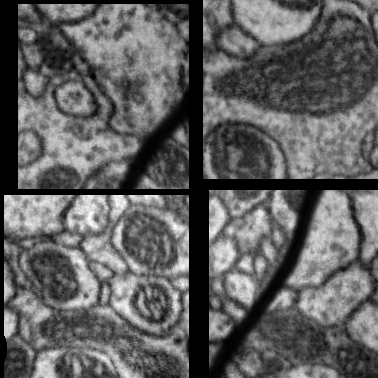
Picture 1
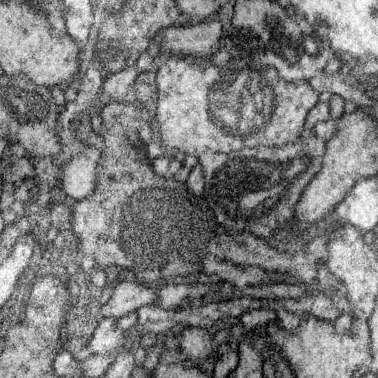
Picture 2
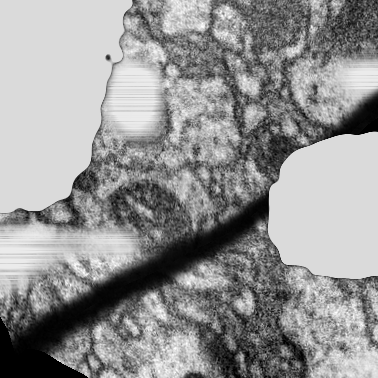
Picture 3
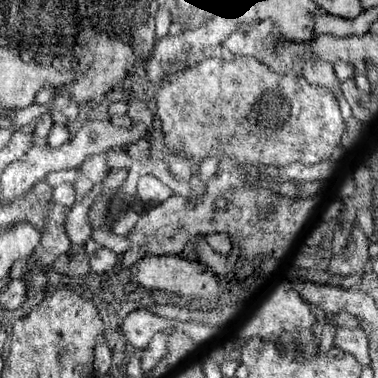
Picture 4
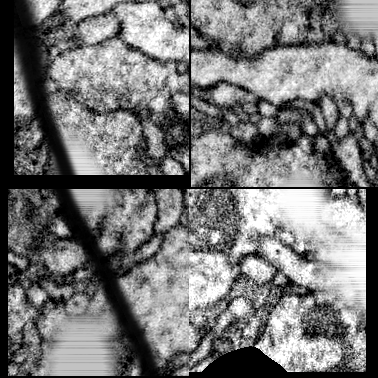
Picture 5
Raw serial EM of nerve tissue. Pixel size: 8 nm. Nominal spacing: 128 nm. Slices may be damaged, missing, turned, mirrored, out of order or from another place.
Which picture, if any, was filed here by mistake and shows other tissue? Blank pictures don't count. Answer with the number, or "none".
1

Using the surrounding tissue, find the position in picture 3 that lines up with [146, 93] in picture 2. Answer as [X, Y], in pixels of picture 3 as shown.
[245, 113]

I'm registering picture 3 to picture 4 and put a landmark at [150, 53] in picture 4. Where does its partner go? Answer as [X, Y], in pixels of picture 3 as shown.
[250, 69]

